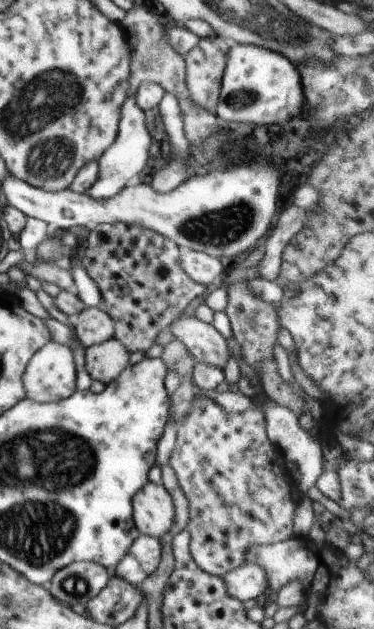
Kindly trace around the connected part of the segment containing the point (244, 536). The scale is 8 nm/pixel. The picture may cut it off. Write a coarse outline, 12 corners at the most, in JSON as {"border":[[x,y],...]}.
{"border":[[195,394],[169,464],[221,578],[292,537],[265,415]]}

